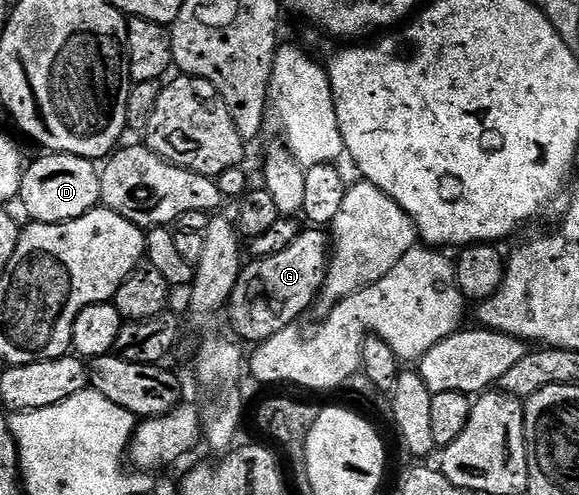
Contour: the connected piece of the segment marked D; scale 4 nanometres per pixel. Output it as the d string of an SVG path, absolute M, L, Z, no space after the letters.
M45 153L42 154L42 159L37 159L33 164L26 166L21 173L21 194L19 196L19 203L25 206L25 211L30 216L28 217L32 222L35 223L66 223L72 219L78 219L87 214L87 212L92 211L94 207L101 203L101 172L99 170L98 164L92 159L84 159L78 155L62 155L60 153Z

